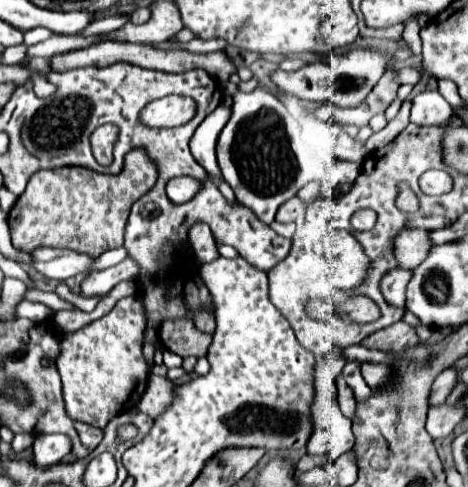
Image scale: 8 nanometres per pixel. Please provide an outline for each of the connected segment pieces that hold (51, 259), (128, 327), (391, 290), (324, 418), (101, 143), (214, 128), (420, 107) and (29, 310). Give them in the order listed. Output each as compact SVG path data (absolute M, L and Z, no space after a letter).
M35 249L33 253L35 269L45 277L65 281L77 273L91 273L95 259L85 253L75 253L71 249Z
M141 295L121 299L111 313L75 333L61 335L57 369L63 381L63 401L73 421L105 427L115 415L137 407L153 365L143 355L147 313Z
M395 269L383 277L381 293L391 307L401 307L401 309L405 307L405 289L409 279L411 279L411 271L405 269Z
M334 347L330 354L330 361L325 365L319 365L315 369L315 387L317 387L317 395L315 401L311 405L311 413L313 413L313 433L311 439L307 443L307 453L309 455L321 455L327 457L327 461L335 461L337 457L341 457L343 453L353 449L355 443L355 435L351 429L351 421L347 417L341 415L339 411L339 403L337 403L336 379L346 364L346 359L342 353L343 348Z
M103 125L91 135L91 147L93 155L101 165L109 165L113 161L113 147L115 137L119 137L119 127L115 125Z
M219 105L197 127L195 135L191 137L191 145L189 145L191 155L195 157L195 161L199 161L199 165L215 179L221 179L219 165L217 165L217 159L215 159L215 145L217 145L219 133L223 131L223 125L227 125L229 117L231 117L231 107Z
M425 91L413 97L411 107L411 121L417 125L437 125L447 123L451 117L451 105L445 101L439 91Z
M21 301L15 309L17 317L27 317L27 319L35 319L35 321L43 321L47 317L53 317L51 309L47 305L41 303L31 303L31 301Z

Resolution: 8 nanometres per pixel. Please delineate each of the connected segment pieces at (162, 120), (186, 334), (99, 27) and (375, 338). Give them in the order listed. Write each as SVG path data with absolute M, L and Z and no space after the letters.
M169 95L151 101L141 111L141 121L149 127L177 127L190 121L196 111L195 101L183 95Z
M191 317L167 319L159 327L159 341L165 349L177 353L179 357L205 357L211 345L211 335L195 329Z
M109 15L109 17L101 17L101 19L99 19L99 21L95 21L93 25L89 25L89 29L87 29L83 35L109 33L109 31L115 31L115 29L123 27L125 23L129 23L129 21L115 21L115 15Z
M397 321L395 325L389 325L367 339L363 339L363 345L369 349L381 349L381 351L405 351L411 345L417 345L419 337L415 335L415 329L403 321Z

